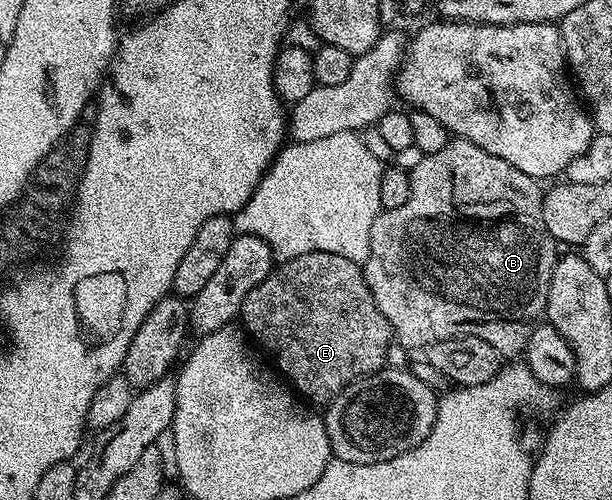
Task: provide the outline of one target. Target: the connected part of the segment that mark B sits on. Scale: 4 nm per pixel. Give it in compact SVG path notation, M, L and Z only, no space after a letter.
M451 138L440 153L422 155L418 162L409 168L410 180L412 181L412 193L400 209L382 211L376 217L370 234L370 252L368 261L364 265L366 272L366 284L376 301L376 309L384 313L388 321L393 338L407 349L425 349L436 341L448 341L461 335L480 337L480 341L488 341L492 349L496 349L503 357L518 357L523 354L528 345L528 337L538 328L538 324L546 318L546 306L548 305L548 285L552 281L552 269L558 263L560 247L548 233L548 225L544 225L544 209L542 208L542 197L544 194L539 180L532 178L528 173L520 173L516 165L508 165L500 157L492 157L480 145L472 145L472 141Z

